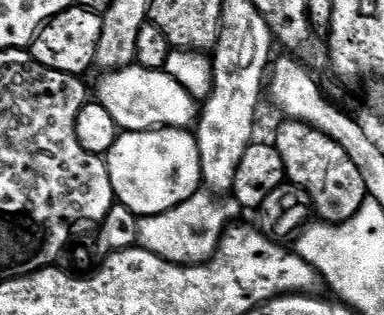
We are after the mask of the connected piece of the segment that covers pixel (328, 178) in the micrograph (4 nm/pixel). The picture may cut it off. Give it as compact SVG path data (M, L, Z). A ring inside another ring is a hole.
M286 122L278 132L276 147L282 156L285 175L290 175L302 190L311 188L314 192L334 194L338 204L346 204L362 187L366 180L360 169L354 165L355 157L351 149L341 139L314 128L310 124ZM351 154L351 157L350 157Z

